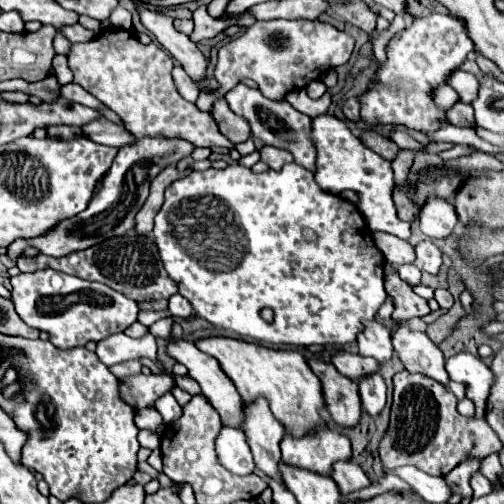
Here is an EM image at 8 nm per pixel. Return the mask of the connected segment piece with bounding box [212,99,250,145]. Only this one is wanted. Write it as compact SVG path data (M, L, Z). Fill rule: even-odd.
M218 99L212 107L212 115L214 119L218 121L218 127L220 131L236 145L236 143L242 143L250 137L250 127L248 127L248 121L244 121L244 117L236 115L230 111L228 103L224 99Z

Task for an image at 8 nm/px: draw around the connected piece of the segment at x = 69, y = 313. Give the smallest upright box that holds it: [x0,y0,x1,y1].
[12,269,138,349]

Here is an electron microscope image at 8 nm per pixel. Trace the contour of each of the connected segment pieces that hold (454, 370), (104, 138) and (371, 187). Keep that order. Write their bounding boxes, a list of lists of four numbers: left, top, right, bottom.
[[446,353,494,418],[82,119,134,147],[312,113,410,241]]

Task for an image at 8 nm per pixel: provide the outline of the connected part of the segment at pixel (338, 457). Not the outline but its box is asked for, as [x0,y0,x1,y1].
[282,429,352,475]

